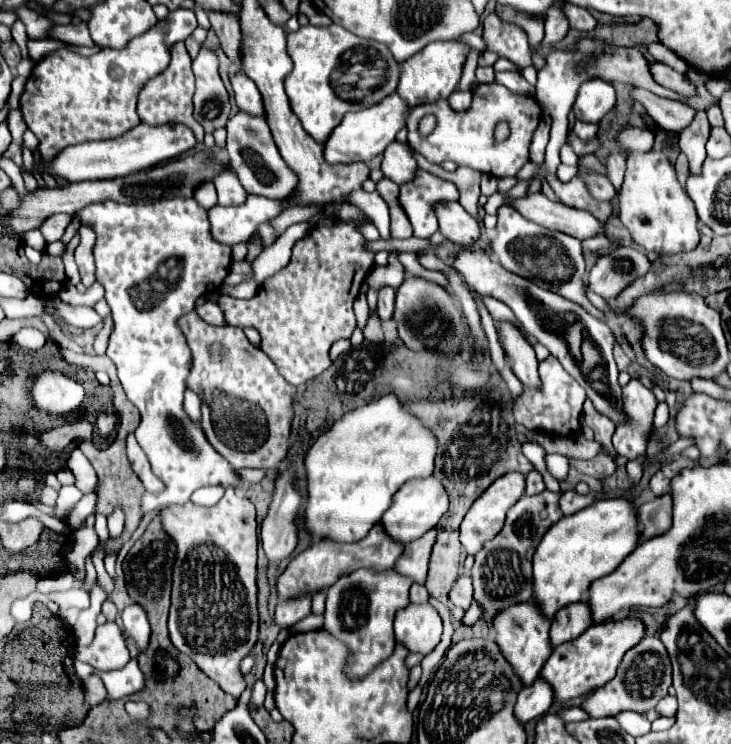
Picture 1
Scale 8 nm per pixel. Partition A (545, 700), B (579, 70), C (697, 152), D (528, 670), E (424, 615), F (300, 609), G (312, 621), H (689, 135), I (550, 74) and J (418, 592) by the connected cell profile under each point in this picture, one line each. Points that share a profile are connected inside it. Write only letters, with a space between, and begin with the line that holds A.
A
B I
C H
D
E
F
G
J

